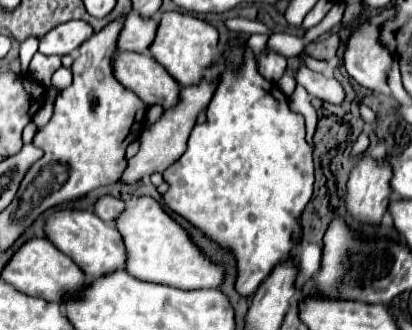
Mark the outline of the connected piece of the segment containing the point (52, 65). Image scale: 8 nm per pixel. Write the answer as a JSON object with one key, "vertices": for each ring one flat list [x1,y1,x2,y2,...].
{"vertices":[[35,54,31,64,29,64,29,74,37,76,37,80,41,80,41,84,45,84,49,88,51,76,53,72,61,68,61,58,59,56,43,56,43,54]]}

